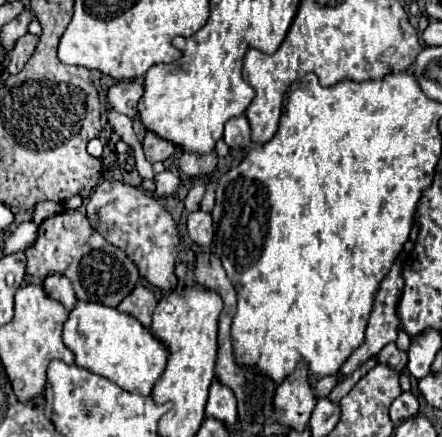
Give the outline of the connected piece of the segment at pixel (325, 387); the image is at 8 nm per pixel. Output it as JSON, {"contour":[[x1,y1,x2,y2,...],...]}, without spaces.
{"contour":[[336,374,318,380,318,384,316,384,316,388,314,388,316,398,324,398,324,396,328,396,328,394,332,392,332,388,336,386,336,382,338,382,338,376,336,376]]}

